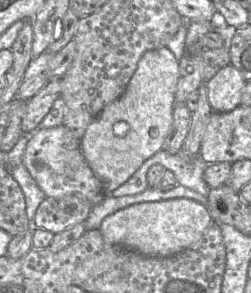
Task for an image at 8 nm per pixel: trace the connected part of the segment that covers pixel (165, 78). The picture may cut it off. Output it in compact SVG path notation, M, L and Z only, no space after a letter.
M167 47L147 51L138 62L125 92L108 104L89 124L81 139L81 150L85 160L100 179L107 195L120 187L141 165L163 149L173 122L175 93L179 79L179 61Z

